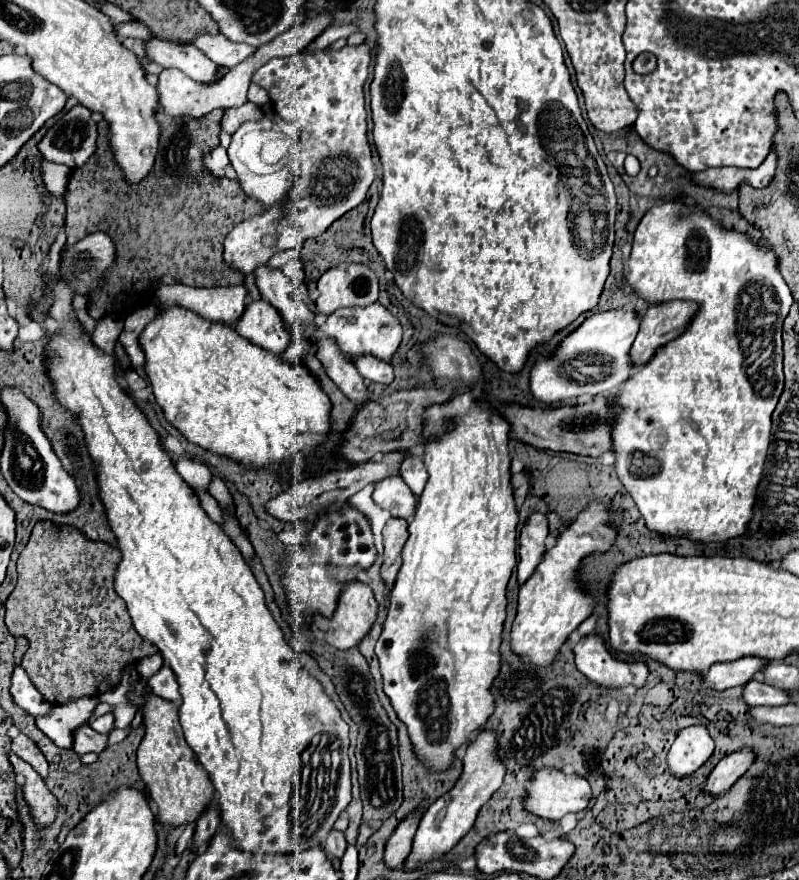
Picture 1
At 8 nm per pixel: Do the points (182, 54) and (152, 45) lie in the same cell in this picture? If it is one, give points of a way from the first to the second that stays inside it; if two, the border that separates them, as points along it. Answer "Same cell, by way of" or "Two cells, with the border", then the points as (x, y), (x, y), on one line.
Same cell, by way of (167, 50)

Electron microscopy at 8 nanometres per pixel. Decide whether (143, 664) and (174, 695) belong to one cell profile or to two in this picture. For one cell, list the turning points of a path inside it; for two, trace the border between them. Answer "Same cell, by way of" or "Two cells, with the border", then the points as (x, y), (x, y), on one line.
Two cells, with the border (149, 678), (152, 677), (152, 675), (155, 675), (165, 662)

